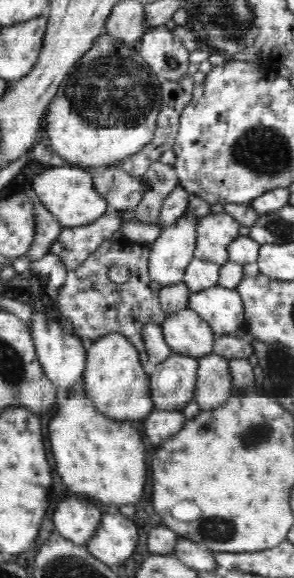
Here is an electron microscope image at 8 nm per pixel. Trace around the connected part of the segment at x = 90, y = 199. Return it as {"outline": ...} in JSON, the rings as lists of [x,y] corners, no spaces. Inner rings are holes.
{"outline":[[[65,163],[61,167],[45,167],[45,170],[35,175],[32,181],[32,188],[42,204],[57,218],[57,221],[65,228],[76,228],[92,224],[105,215],[109,210],[108,201],[96,189],[95,177],[92,171],[74,167]]]}

